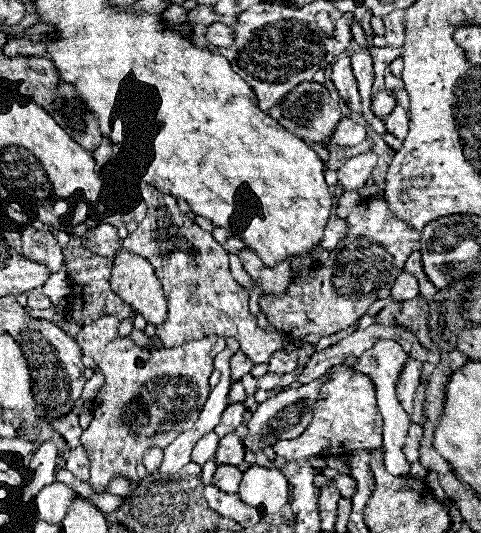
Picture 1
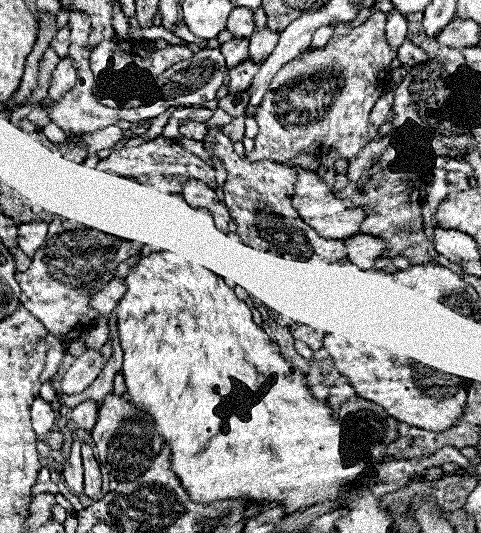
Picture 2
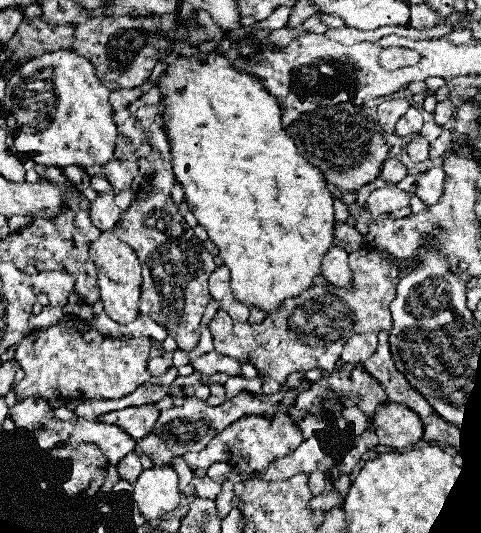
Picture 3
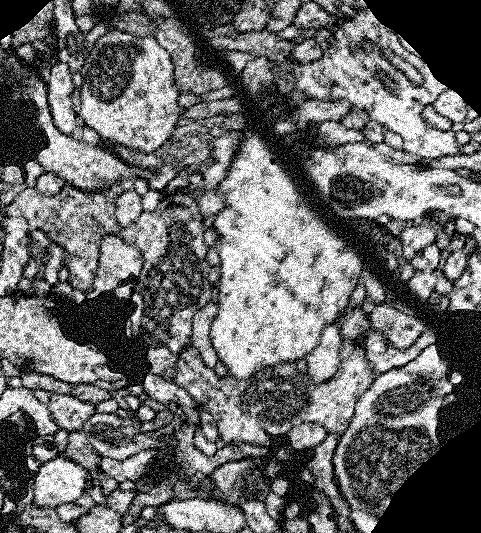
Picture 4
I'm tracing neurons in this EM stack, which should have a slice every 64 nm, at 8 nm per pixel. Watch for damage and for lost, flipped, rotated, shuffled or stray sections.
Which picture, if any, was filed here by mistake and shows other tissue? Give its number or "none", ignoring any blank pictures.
none

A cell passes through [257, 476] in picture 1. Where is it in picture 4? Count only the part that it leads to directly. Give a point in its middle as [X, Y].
[59, 480]

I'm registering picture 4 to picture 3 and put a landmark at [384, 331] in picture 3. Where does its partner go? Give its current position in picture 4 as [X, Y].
[340, 426]

